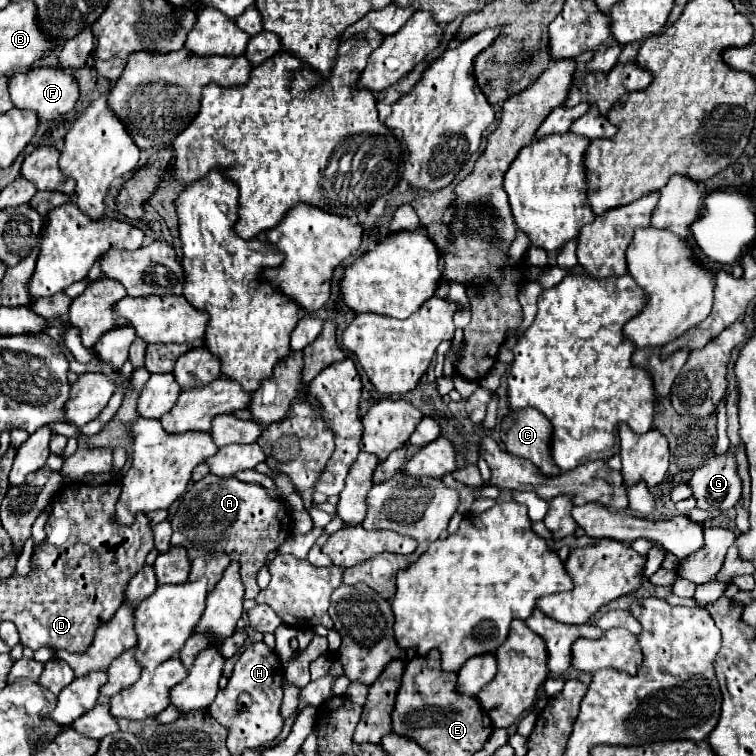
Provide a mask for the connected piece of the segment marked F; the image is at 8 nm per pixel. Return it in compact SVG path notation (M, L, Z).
M33 68L29 72L15 74L9 80L9 92L11 92L11 100L17 108L37 110L41 122L61 118L65 112L69 112L75 106L75 102L79 98L77 80L73 78L73 74L63 72L59 68Z

